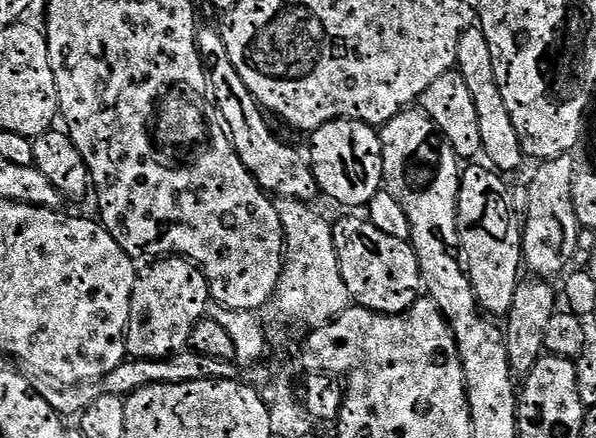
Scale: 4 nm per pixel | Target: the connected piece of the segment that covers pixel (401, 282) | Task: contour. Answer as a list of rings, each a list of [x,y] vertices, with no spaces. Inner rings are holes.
[[[365,217],[336,220],[333,223],[333,240],[339,257],[339,269],[343,273],[343,281],[349,290],[350,300],[356,306],[377,311],[380,315],[400,315],[417,302],[423,291],[421,266],[412,246],[406,240],[387,237],[383,229],[375,229],[375,225]]]

